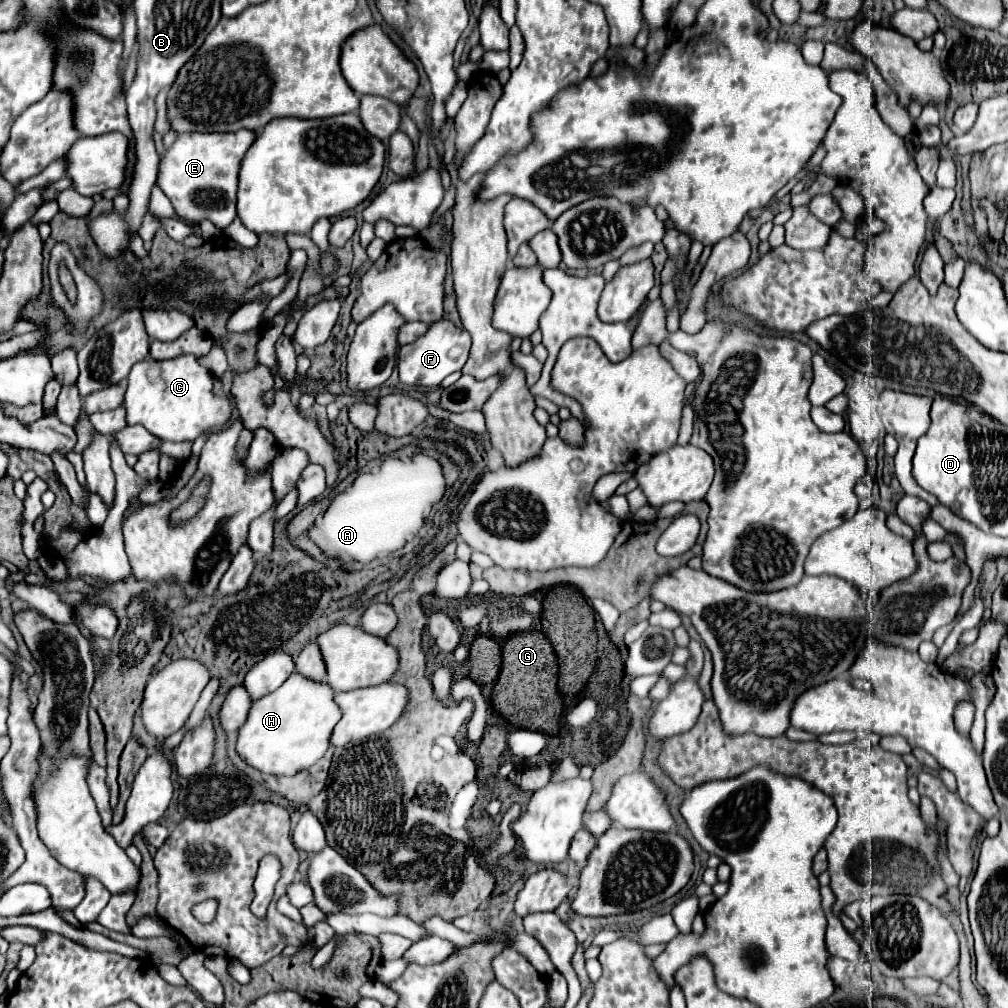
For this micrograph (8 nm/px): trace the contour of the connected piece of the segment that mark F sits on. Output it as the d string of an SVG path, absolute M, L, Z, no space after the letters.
M438 320L430 326L430 330L414 340L412 344L406 344L398 352L398 372L400 382L406 386L422 386L422 388L436 388L440 382L452 374L462 370L462 366L468 360L470 350L470 334L464 328L454 326L450 320Z

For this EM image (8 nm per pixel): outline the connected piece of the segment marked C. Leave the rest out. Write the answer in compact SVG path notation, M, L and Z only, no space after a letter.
M178 356L174 360L146 358L134 364L128 374L124 408L128 424L142 424L162 442L196 440L200 432L226 428L234 410L230 398L212 394L212 376L196 356Z

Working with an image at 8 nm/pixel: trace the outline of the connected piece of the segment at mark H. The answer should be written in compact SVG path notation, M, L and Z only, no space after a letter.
M294 672L278 690L258 698L252 702L252 708L248 712L246 722L242 728L238 728L238 738L236 738L236 752L244 758L244 762L264 774L274 774L274 776L294 776L302 770L308 770L312 764L316 764L326 750L330 748L330 734L332 728L338 724L342 718L340 708L334 702L334 690L328 684L318 684L302 674Z

